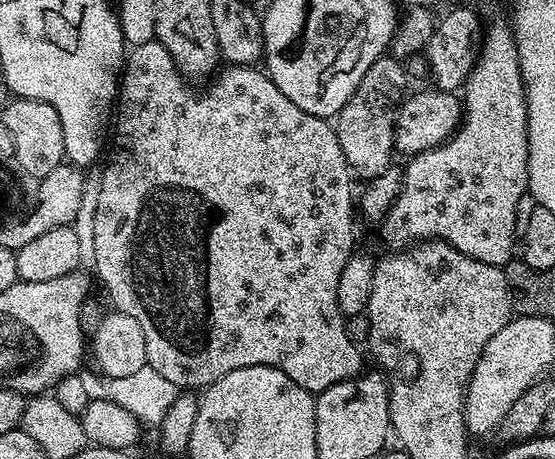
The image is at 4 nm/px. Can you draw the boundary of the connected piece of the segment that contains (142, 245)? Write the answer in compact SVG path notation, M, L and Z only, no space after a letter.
M157 39L135 45L127 52L116 98L118 134L114 137L110 162L101 166L103 178L95 227L96 259L92 269L94 273L98 272L106 288L112 303L110 305L140 323L147 347L147 366L164 375L164 379L177 385L179 390L202 391L207 385L216 383L216 379L228 375L228 371L267 365L284 371L288 379L317 395L363 372L359 346L348 339L346 318L342 316L340 303L336 299L340 271L344 271L348 259L355 252L356 193L350 190L350 165L344 159L344 151L340 151L335 126L327 118L300 111L300 107L296 107L296 103L292 103L292 99L288 99L288 95L284 95L284 91L280 91L280 87L276 87L276 83L272 83L261 68L230 65L224 69L209 82L211 85L207 89L197 93L190 89L191 82L183 77L172 55L168 55Z

